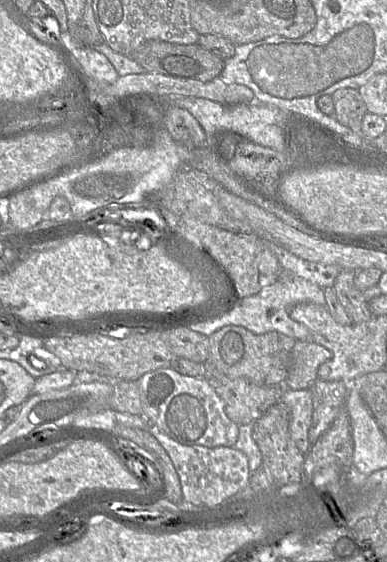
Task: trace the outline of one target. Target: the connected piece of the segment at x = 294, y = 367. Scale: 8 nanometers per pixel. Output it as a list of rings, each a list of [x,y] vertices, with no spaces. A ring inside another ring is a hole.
[[[311,340],[296,341],[284,386],[293,390],[310,388],[318,378],[319,367],[332,357],[332,352]]]

